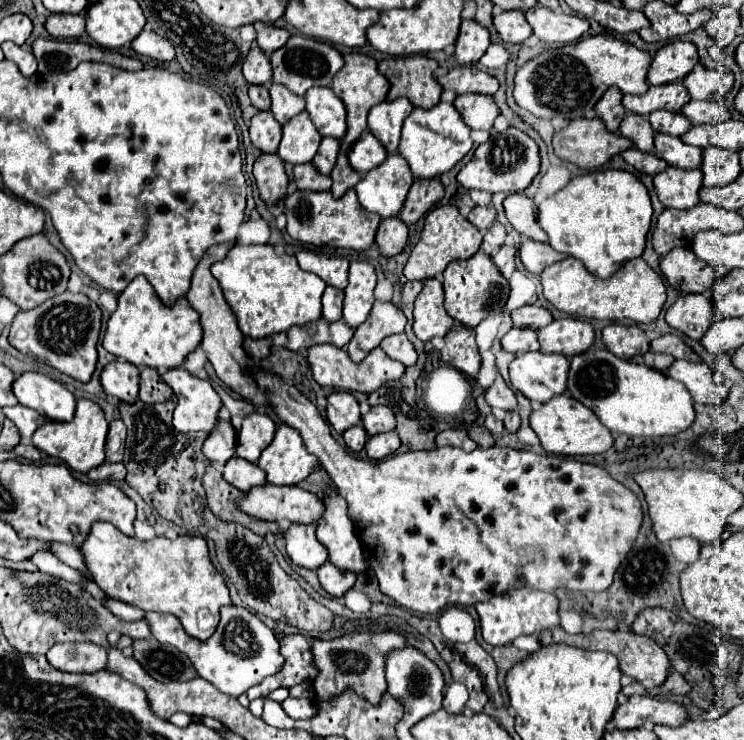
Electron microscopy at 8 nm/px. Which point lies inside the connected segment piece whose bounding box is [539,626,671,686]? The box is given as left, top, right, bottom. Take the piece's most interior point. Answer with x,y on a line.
640,657

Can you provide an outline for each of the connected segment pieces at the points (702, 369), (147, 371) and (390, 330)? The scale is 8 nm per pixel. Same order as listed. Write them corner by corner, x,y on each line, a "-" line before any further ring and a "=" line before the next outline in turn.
675,360
669,368
667,374
687,386
691,392
693,400
699,404
711,404
719,406
727,398
727,388
721,384
715,384
711,380
711,370
705,362
687,362
687,360
=
143,368
139,398
145,404
159,404
159,402
171,400
171,396
173,396
173,390
159,378
159,374
153,368
=
377,300
365,324
361,324
355,330
355,336
347,344
349,358
353,362
361,362
373,348
381,344
383,338
403,332
405,324
407,324
405,314
393,302

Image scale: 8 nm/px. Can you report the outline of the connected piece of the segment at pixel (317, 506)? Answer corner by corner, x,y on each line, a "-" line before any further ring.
263,484
251,488
237,502
241,512
259,520
287,520
297,524
317,522
323,514
321,498
299,486
275,486

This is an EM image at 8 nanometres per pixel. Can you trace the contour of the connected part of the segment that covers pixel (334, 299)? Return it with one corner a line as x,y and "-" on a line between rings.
327,286
323,294
323,318
329,322
341,320
341,308
343,308
343,290

